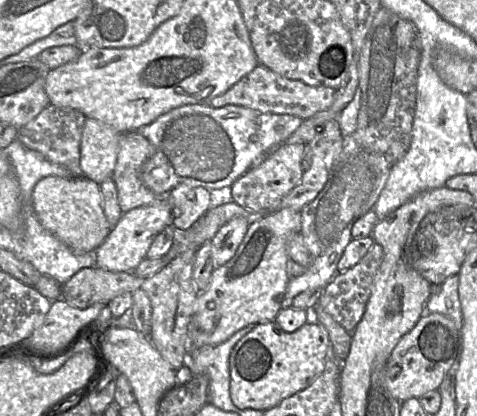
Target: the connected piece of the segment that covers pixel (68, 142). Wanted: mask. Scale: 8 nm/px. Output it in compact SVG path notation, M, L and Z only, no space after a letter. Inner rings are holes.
M49 104L32 121L18 129L17 139L27 148L42 154L48 161L67 168L73 176L83 176L80 143L86 119L78 110Z

